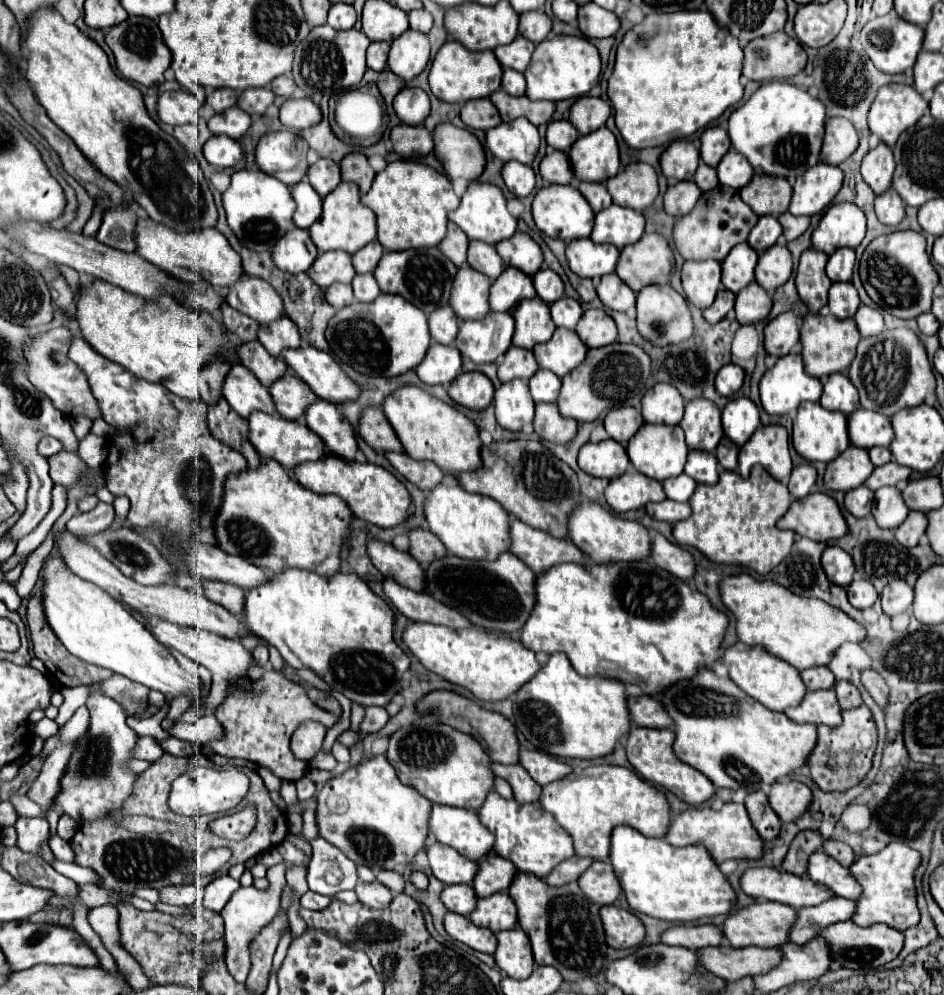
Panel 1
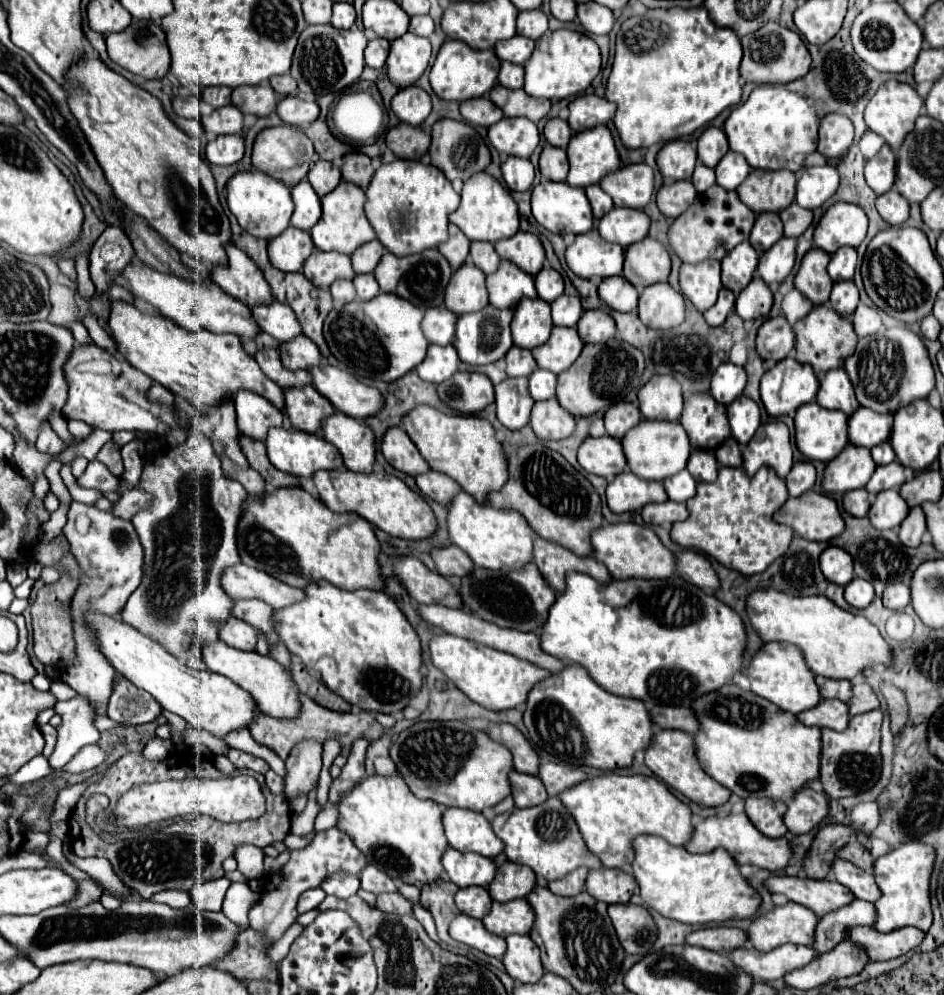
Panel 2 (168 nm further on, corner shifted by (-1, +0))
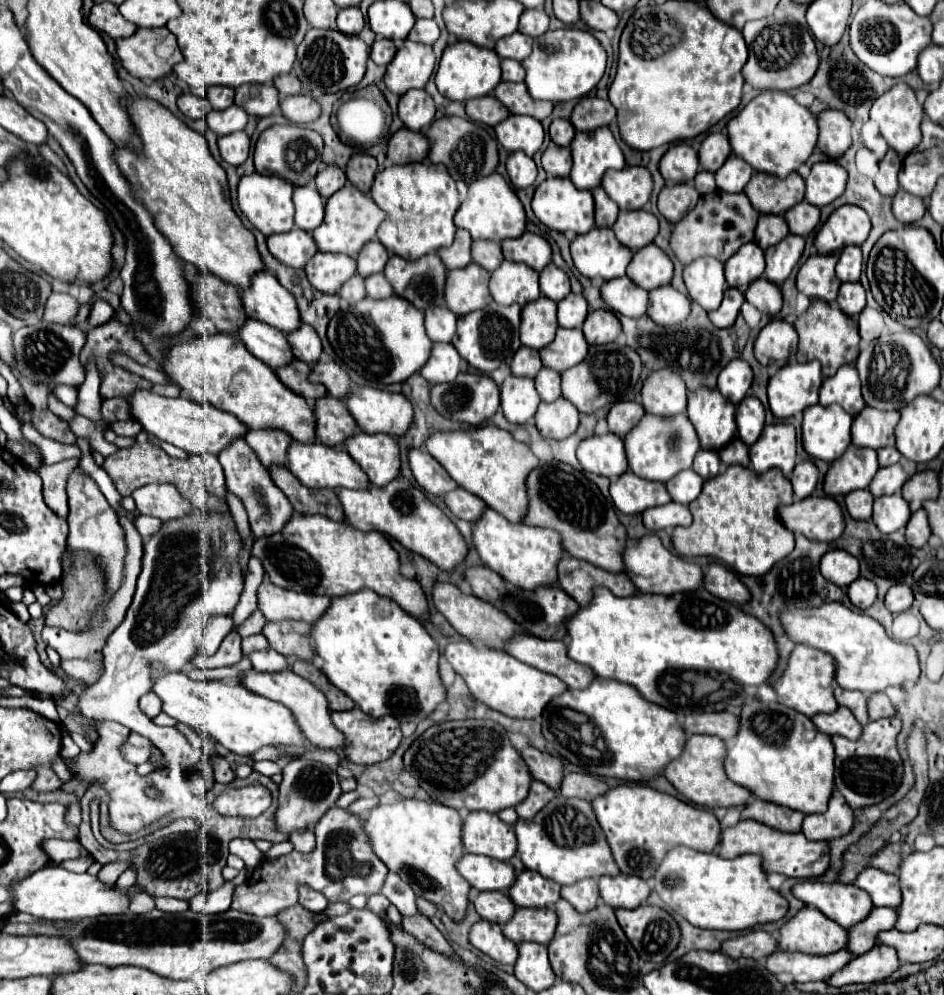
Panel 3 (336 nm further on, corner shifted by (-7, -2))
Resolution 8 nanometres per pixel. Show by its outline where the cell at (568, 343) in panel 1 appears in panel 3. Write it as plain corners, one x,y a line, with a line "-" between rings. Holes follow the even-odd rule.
563,327
557,329
555,341
541,349
541,361
545,367
561,373
565,369
575,367
587,355
587,341
583,339
583,331
567,331

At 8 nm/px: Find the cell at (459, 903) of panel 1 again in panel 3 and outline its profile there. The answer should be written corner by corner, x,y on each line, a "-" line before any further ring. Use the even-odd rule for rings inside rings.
491,891
491,893
479,893
477,899
473,901
477,913
481,915
481,919
487,919
491,923
503,925
507,919
511,919
511,915
515,913
515,903
511,903
507,899
505,893
501,891

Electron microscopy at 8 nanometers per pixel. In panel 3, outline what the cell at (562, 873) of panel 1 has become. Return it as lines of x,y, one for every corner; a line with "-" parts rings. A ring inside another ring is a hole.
581,879
573,885
561,887
561,897
567,899
579,913
589,911
599,901
599,889
597,879

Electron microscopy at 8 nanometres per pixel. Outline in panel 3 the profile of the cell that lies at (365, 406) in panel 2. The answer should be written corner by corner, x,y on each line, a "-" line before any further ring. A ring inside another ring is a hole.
353,385
345,405
365,433
403,435
411,423
411,403
401,393
389,393
369,385

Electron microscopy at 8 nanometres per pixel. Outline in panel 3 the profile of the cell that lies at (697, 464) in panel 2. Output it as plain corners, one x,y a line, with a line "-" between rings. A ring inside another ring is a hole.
701,449
693,461
695,473
699,473
703,479
713,479
719,473
719,465
721,461
717,451
705,451
705,449

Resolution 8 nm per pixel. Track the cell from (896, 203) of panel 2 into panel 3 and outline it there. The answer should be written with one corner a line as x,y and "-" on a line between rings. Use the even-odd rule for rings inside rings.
899,189
899,191
895,193
891,209
893,209
895,219
901,221
901,223
905,223
905,225
919,221
919,219
923,217
923,213
925,213
923,201
921,201
921,199
915,199
911,193
907,193
907,191
903,191
903,189

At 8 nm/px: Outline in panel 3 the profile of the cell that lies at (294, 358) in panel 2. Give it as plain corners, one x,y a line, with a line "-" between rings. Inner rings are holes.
317,361
317,363
313,363
309,379
323,383
327,387
327,391
333,397
339,397
339,399
343,399
343,395
351,387
349,375
337,363
333,363
333,361

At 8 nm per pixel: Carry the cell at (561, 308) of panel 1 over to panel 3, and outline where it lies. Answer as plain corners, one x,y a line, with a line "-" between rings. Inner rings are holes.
569,293
569,295
567,295
563,301
559,301
557,305
559,305
557,319
559,319
559,325
561,325
561,327
569,327
569,329
581,327
581,325
583,325
583,319
585,319
587,313
589,313
589,307
587,307
587,301
585,301
583,295

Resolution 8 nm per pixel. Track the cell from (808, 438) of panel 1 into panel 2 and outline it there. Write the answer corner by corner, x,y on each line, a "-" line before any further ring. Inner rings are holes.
815,401
797,409
797,449
811,461
831,461
849,443
847,415
825,409

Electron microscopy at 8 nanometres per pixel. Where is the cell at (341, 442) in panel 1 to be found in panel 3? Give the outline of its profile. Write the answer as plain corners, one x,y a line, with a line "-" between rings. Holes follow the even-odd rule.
357,431
343,447
367,473
371,485
383,487
399,475
399,445
395,443
395,437

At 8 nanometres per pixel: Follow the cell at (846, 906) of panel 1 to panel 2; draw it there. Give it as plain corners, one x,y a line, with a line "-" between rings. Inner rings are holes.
855,899
853,903
827,913
819,919
817,925
817,937
815,937
815,949
819,953
827,953
829,949
835,949
837,943
845,941
849,935
849,929
857,925
873,925
873,903

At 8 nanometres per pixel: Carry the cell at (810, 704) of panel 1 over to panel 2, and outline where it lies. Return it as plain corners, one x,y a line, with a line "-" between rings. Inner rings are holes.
821,699
817,707
807,709
797,715
801,723
815,727
829,727
833,731
845,731
849,723
847,705
839,699

